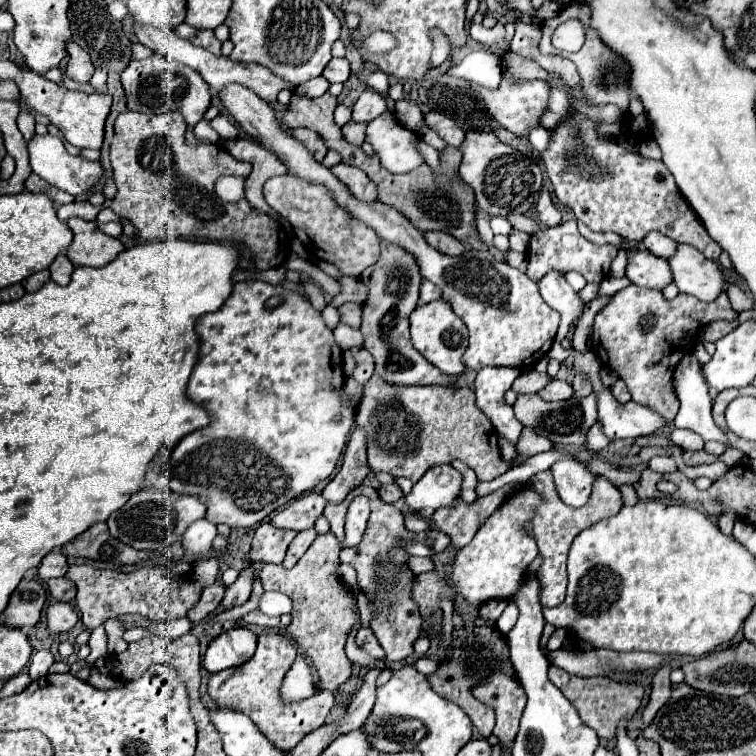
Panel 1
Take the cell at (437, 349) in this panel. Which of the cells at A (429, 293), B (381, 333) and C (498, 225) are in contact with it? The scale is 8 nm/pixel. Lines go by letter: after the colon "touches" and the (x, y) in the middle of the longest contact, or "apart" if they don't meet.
A: touches (429, 302)
B: touches (418, 350)
C: apart

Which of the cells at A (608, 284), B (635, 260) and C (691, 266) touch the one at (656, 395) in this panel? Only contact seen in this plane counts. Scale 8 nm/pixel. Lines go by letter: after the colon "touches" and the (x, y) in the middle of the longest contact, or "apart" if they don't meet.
A: touches (621, 289)
B: touches (646, 287)
C: touches (699, 298)

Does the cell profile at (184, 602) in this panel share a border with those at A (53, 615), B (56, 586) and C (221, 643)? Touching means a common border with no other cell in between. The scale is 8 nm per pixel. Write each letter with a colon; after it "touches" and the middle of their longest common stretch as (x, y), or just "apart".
A: touches (77, 609)
B: touches (73, 584)
C: apart

